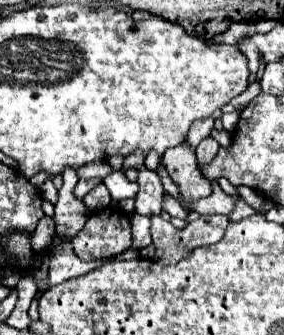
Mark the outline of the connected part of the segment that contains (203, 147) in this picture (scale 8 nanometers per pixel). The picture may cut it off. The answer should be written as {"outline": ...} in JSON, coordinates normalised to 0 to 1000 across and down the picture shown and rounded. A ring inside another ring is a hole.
{"outline":[[[736,406],[736,412],[722,412],[722,418],[708,418],[701,424],[701,436],[687,442],[687,454],[694,454],[694,478],[701,478],[701,490],[722,490],[722,484],[736,484],[757,460],[764,460],[764,448],[771,448],[771,430]]]}

